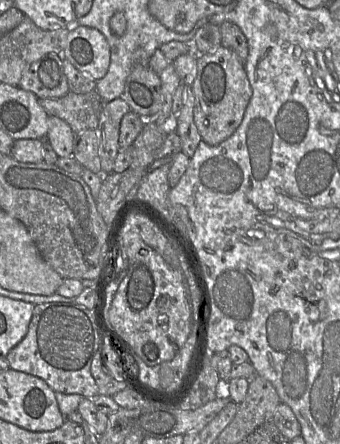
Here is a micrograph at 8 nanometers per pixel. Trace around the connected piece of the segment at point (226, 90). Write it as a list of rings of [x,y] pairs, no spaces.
[[[221,45],[216,50],[196,55],[197,74],[191,85],[193,91],[194,122],[209,145],[218,145],[229,138],[241,124],[252,96],[252,88],[243,62],[237,54]]]

